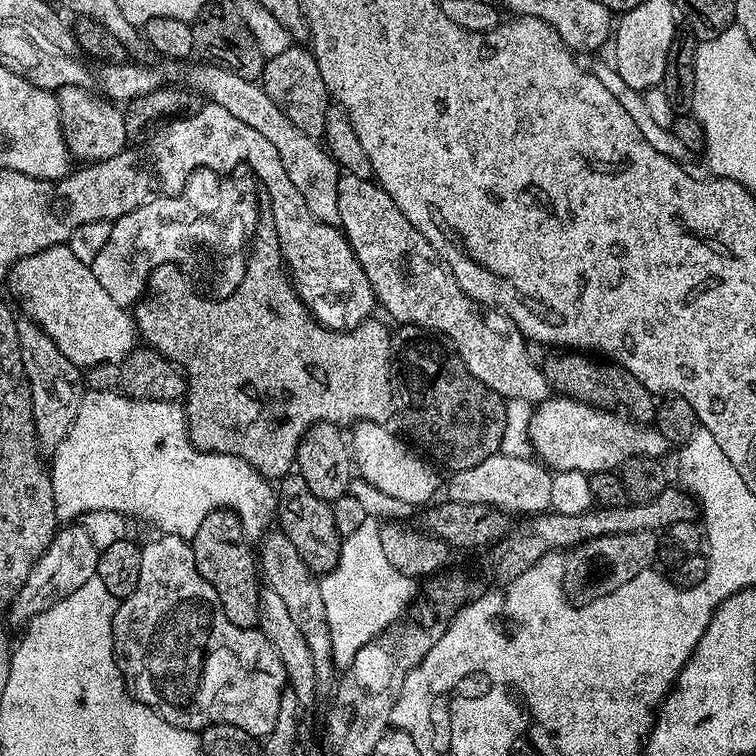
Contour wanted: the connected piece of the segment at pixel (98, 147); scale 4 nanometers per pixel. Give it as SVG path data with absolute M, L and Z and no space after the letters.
M62 86L55 89L64 141L69 153L77 161L95 162L114 158L114 154L118 154L129 143L124 113L115 103L99 95L96 97L94 93L87 92L88 90L84 86Z

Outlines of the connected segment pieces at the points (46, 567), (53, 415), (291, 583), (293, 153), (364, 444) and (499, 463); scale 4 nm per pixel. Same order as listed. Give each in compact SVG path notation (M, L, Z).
M80 522L65 523L57 531L50 546L46 546L46 550L30 570L26 582L16 591L16 596L12 599L12 606L6 617L9 625L27 625L28 621L34 619L40 612L46 611L51 604L74 594L74 590L84 588L86 582L94 579L101 549L96 546L95 538L82 525Z
M20 318L16 321L18 350L22 350L22 366L32 395L32 413L36 419L36 439L44 450L55 450L74 422L80 399L86 391L81 369L77 368L58 346L33 320Z
M282 531L265 532L259 544L258 571L263 583L270 590L274 590L278 598L282 598L291 620L298 626L300 636L306 638L306 646L310 646L310 658L314 658L317 685L324 686L328 683L331 685L338 669L332 662L330 628L326 626L326 606L322 602L322 590L317 573L312 572L310 566L302 562L302 558L298 558L298 550L294 550L294 542L290 542L290 538L286 538L286 534Z
M200 62L197 68L192 68L188 72L188 80L193 89L205 101L222 106L229 114L234 114L234 118L239 118L241 122L246 122L246 126L251 126L253 130L258 130L266 142L274 146L278 158L282 158L282 166L286 166L286 174L290 174L290 182L298 186L298 194L306 198L306 206L309 212L313 212L319 220L324 220L327 224L337 223L338 208L336 206L336 181L338 179L338 165L327 151L313 137L305 136L270 102L266 90L257 81L238 78L225 68L219 68L216 64Z
M362 420L355 425L356 433L350 436L355 471L370 487L377 488L382 495L392 500L401 500L404 504L427 505L427 500L439 488L441 491L441 473L419 451L406 443L403 437L391 436L384 427L383 423L373 420Z
M497 454L486 458L486 462L478 462L478 466L470 466L470 470L451 473L446 480L446 496L448 500L457 500L463 504L478 502L494 506L509 514L539 514L550 509L552 477L553 473L535 459Z

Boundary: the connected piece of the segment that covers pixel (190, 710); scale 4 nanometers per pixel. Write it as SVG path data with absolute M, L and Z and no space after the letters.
M171 534L157 535L157 540L152 540L141 547L141 570L138 573L138 584L129 597L121 599L116 605L116 613L110 621L110 643L112 653L116 655L116 665L124 679L124 685L128 687L132 697L141 700L146 706L150 706L166 722L170 722L179 728L189 730L203 730L211 724L229 724L238 726L238 730L246 730L253 738L263 738L274 730L274 722L278 722L278 706L282 694L286 691L286 677L284 667L270 642L256 628L239 628L226 618L222 606L218 602L218 594L214 594L214 586L198 574L198 566L194 566L194 550L189 541L180 536Z

